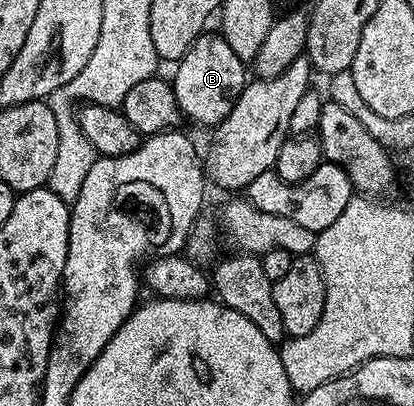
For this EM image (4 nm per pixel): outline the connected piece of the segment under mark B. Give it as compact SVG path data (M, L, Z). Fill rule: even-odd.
M204 33L198 35L193 45L182 52L179 68L175 71L173 86L175 96L179 102L179 110L195 123L204 123L207 129L214 128L233 109L237 97L249 82L244 60L229 49L229 41L223 39L222 34Z

